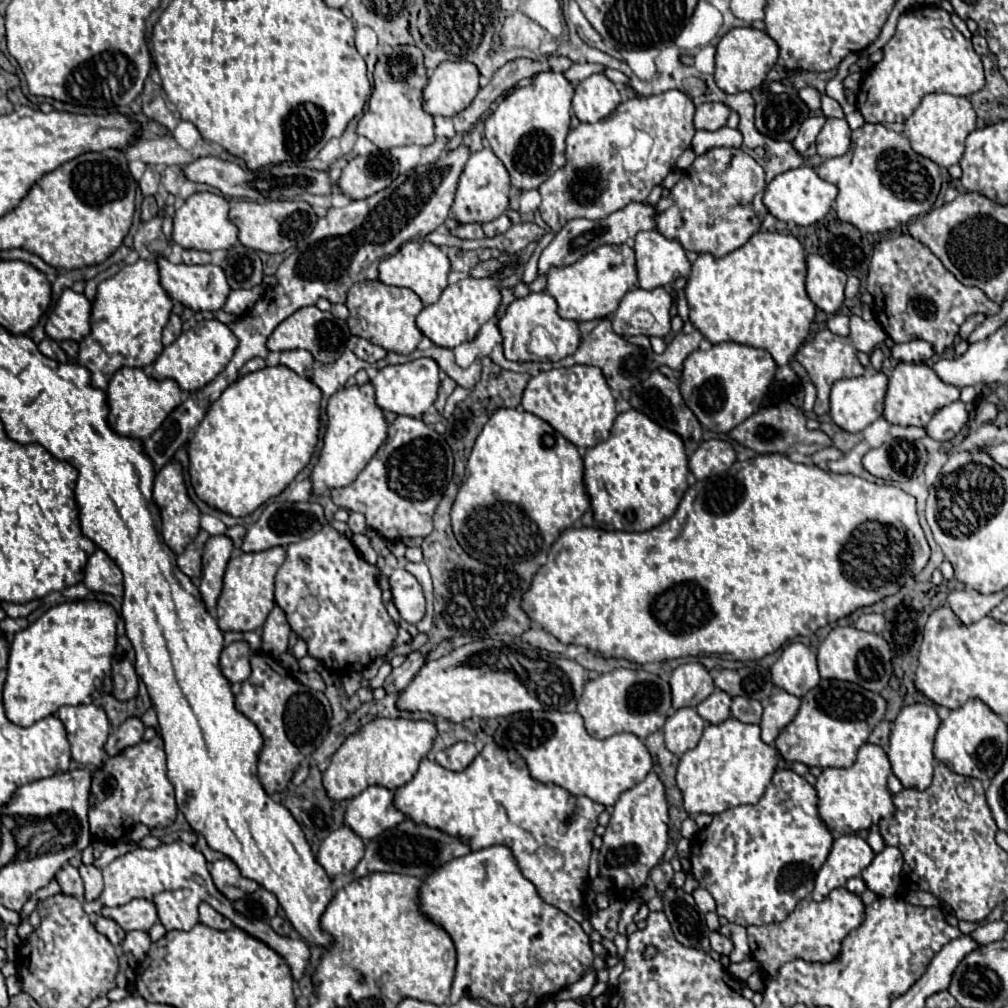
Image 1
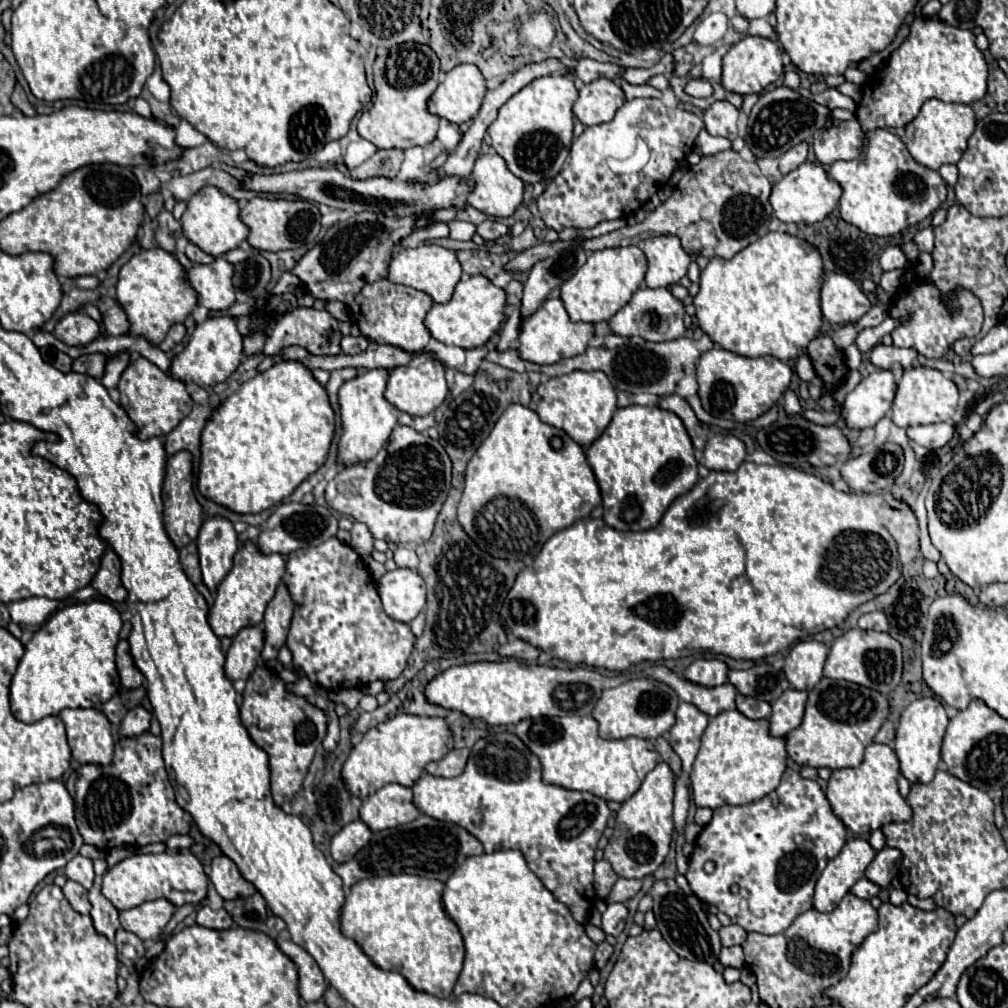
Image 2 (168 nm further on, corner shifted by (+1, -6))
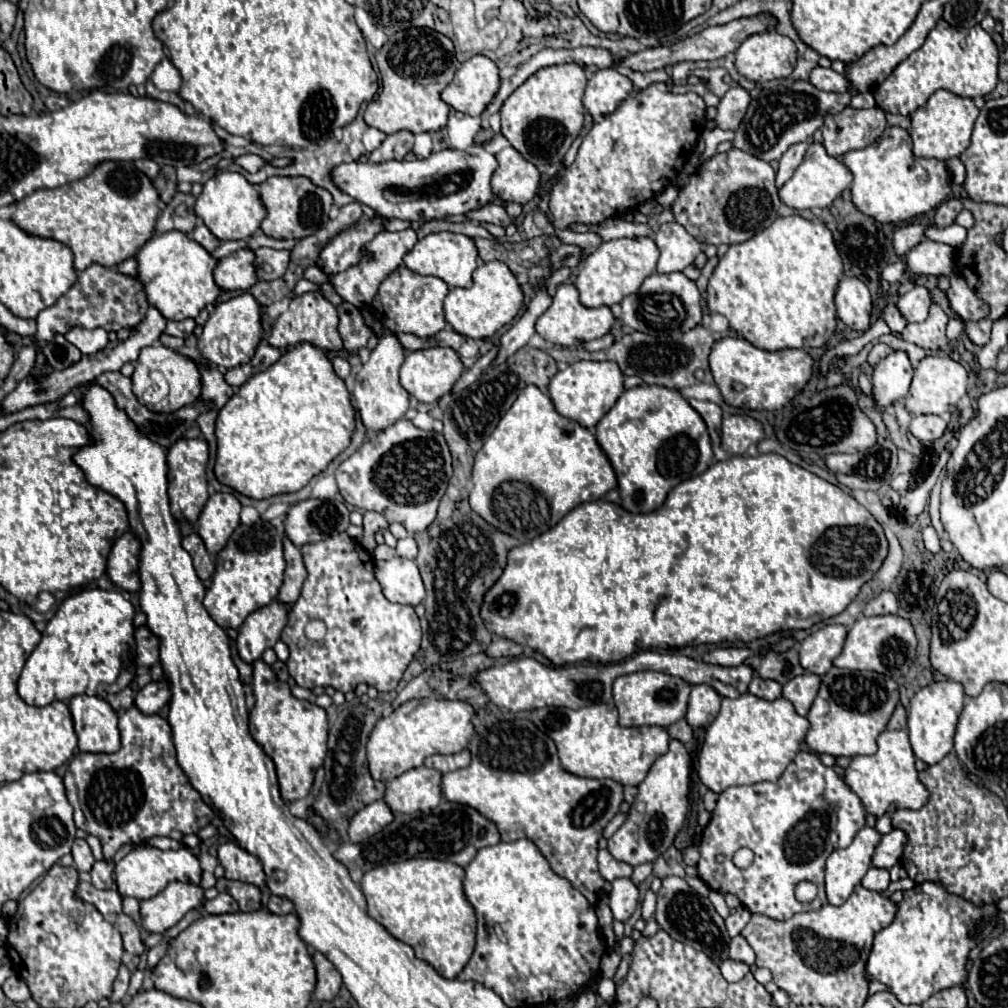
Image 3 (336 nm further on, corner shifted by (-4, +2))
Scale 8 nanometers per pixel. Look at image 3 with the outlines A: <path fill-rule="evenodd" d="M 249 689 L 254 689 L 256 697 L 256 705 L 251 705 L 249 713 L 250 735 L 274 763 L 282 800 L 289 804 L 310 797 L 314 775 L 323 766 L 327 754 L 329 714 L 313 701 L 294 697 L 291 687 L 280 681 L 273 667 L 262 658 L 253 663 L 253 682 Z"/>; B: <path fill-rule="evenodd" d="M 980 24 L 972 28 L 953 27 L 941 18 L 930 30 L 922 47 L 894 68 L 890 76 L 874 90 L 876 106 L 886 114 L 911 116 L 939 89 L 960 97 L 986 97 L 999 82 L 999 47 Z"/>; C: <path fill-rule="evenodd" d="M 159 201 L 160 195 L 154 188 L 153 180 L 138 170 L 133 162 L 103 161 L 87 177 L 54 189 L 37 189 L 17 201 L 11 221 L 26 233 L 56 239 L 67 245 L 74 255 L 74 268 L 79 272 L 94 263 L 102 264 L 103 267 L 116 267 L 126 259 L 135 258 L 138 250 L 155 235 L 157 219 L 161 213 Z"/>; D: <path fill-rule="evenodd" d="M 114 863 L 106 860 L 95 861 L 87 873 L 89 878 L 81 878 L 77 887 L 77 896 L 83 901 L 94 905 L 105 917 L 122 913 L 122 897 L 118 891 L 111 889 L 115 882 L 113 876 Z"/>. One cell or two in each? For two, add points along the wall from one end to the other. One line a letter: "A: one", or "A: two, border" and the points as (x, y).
A: one
B: one
C: one
D: two, border (89, 877), (90, 881), (98, 888), (110, 889)

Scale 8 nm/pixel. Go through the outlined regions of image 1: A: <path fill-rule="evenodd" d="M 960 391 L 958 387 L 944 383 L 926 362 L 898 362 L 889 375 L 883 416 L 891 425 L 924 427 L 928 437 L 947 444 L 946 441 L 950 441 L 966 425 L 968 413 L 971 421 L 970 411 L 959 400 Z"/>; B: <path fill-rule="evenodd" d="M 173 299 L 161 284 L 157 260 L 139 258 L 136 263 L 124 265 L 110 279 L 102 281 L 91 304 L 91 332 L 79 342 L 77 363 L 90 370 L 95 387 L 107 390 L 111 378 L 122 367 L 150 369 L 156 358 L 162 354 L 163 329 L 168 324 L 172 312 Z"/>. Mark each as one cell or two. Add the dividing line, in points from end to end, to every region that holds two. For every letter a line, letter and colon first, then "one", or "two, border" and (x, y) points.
A: two, border (959, 400), (954, 400), (942, 406), (929, 419), (925, 427)
B: one

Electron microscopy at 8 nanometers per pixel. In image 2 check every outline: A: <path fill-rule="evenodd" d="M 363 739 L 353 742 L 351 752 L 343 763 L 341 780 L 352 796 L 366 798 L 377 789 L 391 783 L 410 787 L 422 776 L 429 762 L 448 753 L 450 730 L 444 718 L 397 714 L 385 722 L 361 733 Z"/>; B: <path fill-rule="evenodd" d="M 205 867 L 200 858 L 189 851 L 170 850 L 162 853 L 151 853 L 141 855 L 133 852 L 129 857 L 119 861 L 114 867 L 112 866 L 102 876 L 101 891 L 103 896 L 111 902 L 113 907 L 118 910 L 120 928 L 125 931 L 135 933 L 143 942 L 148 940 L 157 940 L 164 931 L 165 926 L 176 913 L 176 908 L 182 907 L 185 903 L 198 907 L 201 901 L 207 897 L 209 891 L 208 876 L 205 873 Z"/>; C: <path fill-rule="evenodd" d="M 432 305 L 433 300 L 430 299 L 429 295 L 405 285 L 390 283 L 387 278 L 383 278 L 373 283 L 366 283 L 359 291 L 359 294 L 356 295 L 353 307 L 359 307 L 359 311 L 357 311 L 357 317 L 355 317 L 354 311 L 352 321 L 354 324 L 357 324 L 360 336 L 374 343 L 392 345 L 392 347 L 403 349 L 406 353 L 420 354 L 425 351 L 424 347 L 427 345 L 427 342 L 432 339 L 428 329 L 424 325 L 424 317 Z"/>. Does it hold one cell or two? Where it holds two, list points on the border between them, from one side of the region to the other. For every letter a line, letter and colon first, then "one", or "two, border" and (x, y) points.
A: one
B: two, border (175, 908), (168, 900), (159, 897), (145, 900), (130, 908), (118, 911)
C: one

